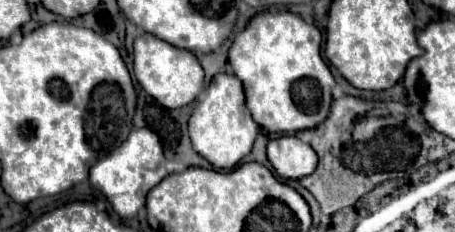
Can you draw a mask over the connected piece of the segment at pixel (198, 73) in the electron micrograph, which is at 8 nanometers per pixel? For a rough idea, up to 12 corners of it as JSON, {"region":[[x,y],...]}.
{"region":[[150,33],[134,41],[134,75],[166,109],[192,103],[204,69]]}

